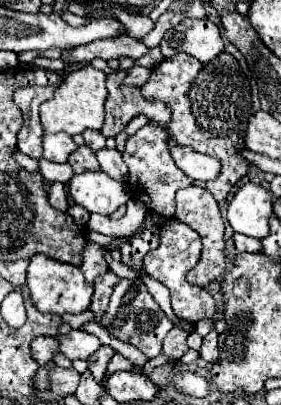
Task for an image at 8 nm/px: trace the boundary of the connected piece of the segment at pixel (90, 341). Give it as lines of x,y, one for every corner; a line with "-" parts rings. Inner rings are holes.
72,330
68,334
58,334
56,340
60,342
60,354
70,360
86,360
100,348
100,340
94,334
86,334
80,330

